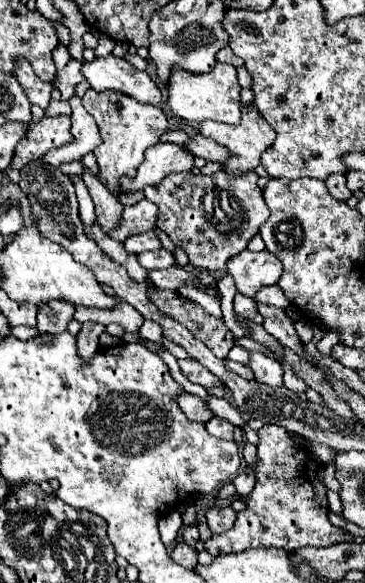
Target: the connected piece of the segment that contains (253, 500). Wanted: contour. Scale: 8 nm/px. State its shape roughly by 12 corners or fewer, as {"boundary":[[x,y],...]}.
{"boundary":[[284,427],[256,431],[256,485],[212,557],[292,553],[346,533],[316,461]]}

